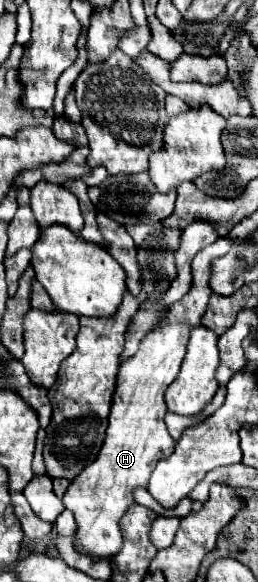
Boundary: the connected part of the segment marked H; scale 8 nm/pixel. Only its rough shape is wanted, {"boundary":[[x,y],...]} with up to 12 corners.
{"boundary":[[209,266],[119,368],[99,456],[63,504],[83,554],[121,550],[119,520],[175,450],[163,394],[211,298]]}

